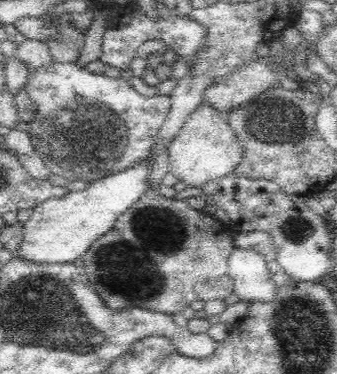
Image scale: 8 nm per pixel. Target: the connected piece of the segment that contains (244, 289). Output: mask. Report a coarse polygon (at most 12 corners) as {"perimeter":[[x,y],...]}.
{"perimeter":[[234,248],[228,260],[240,302],[273,302],[278,293],[264,258]]}

